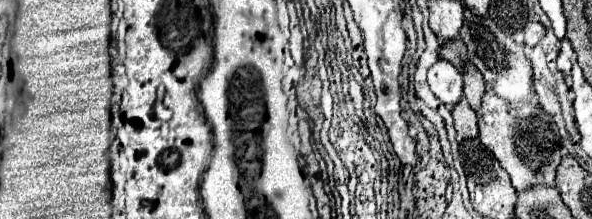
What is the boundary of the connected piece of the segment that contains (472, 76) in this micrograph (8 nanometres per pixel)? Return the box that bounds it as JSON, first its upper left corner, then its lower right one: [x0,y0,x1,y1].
[463,61,487,111]

